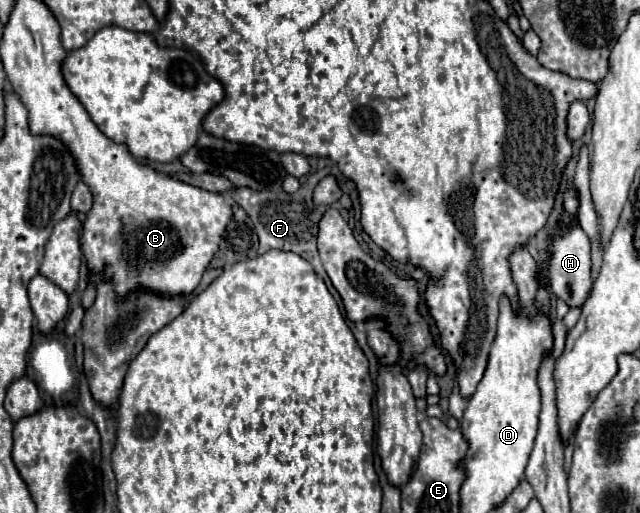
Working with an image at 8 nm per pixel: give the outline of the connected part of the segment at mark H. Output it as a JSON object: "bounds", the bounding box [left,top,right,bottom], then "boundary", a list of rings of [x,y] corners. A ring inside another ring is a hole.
{"bounds":[549,221,591,307],"boundary":[[[579,221],[567,227],[567,233],[553,237],[549,243],[549,279],[551,289],[557,297],[567,301],[569,307],[579,307],[585,303],[591,289],[591,243],[583,233]]]}

